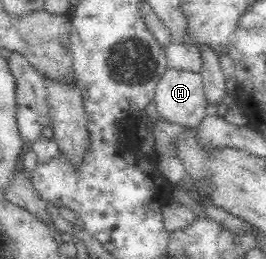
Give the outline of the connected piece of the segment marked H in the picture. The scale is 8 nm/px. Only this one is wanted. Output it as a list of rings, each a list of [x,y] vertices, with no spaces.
[[[168,68],[157,83],[153,103],[163,120],[197,129],[207,108],[202,75]]]

